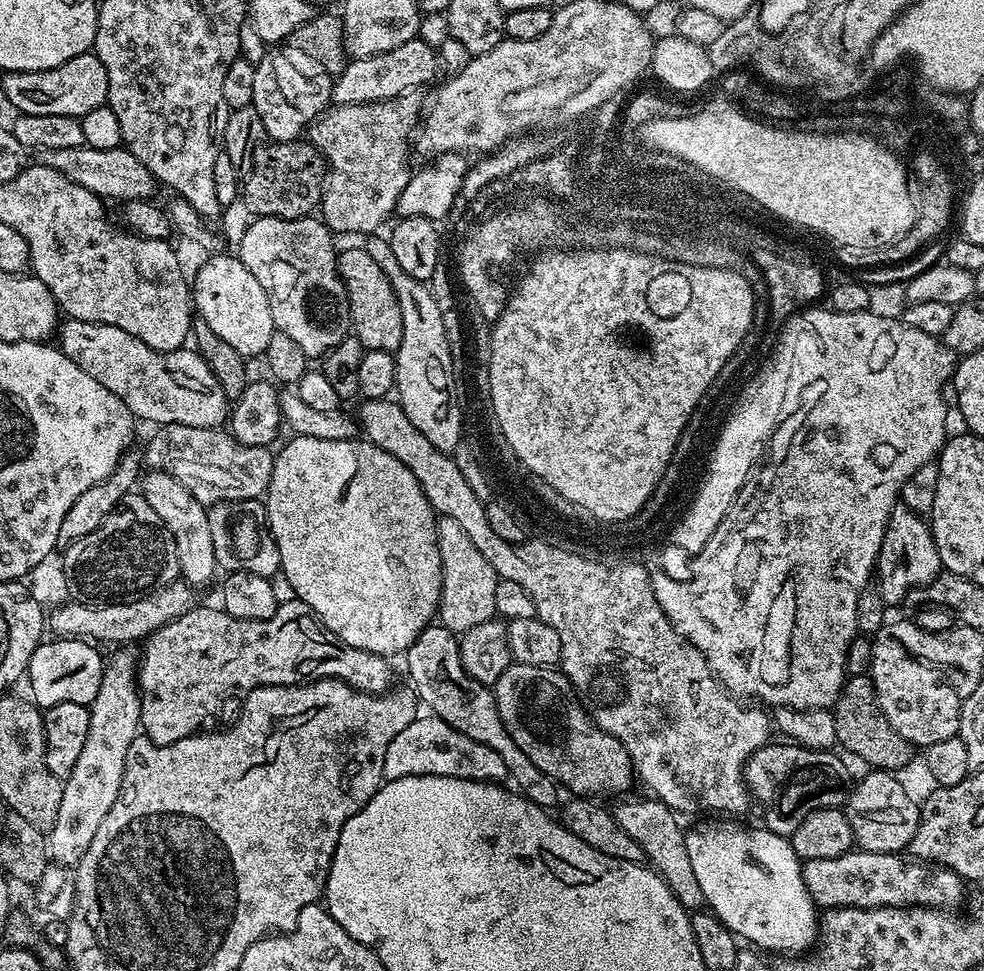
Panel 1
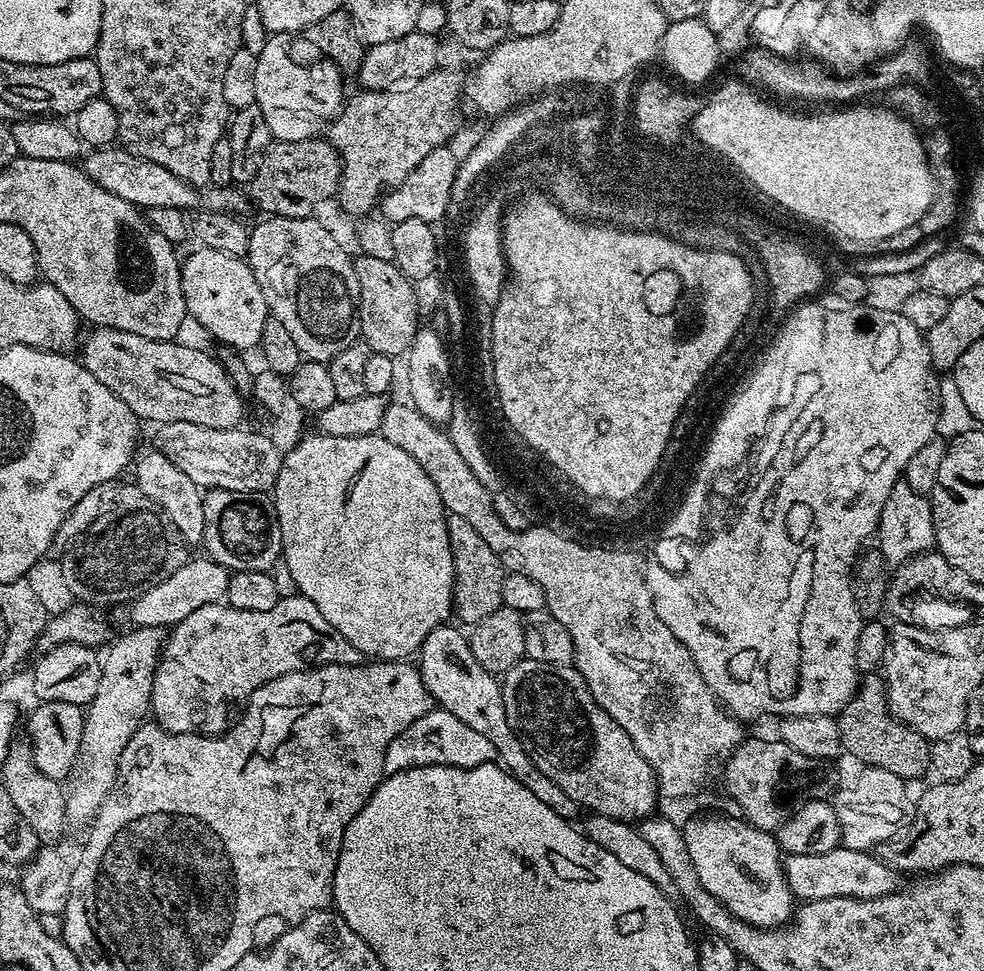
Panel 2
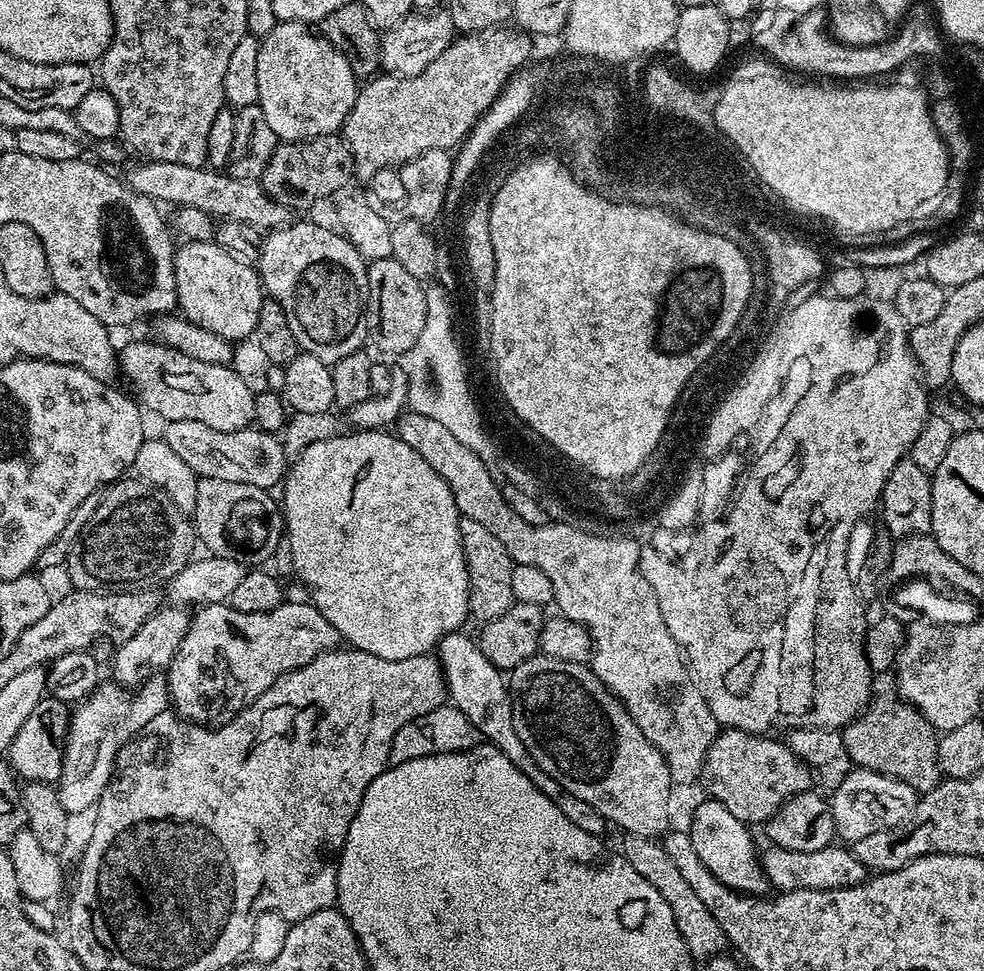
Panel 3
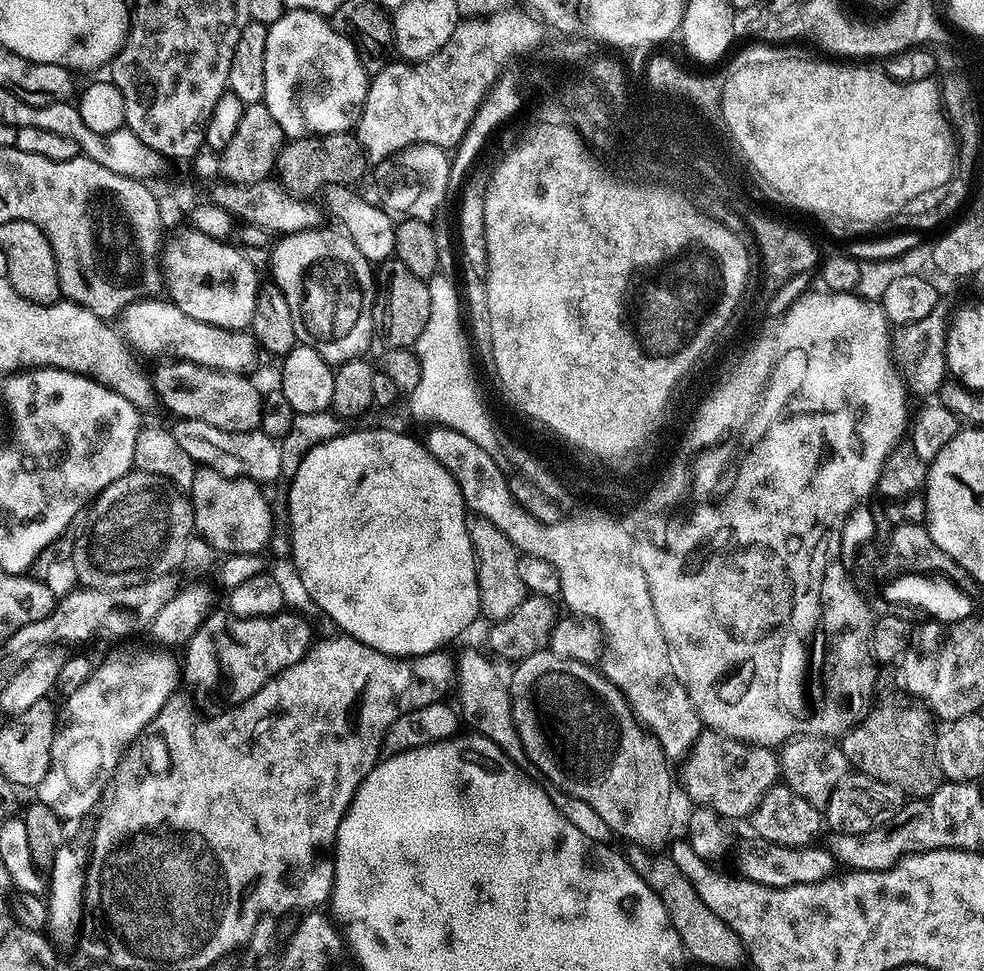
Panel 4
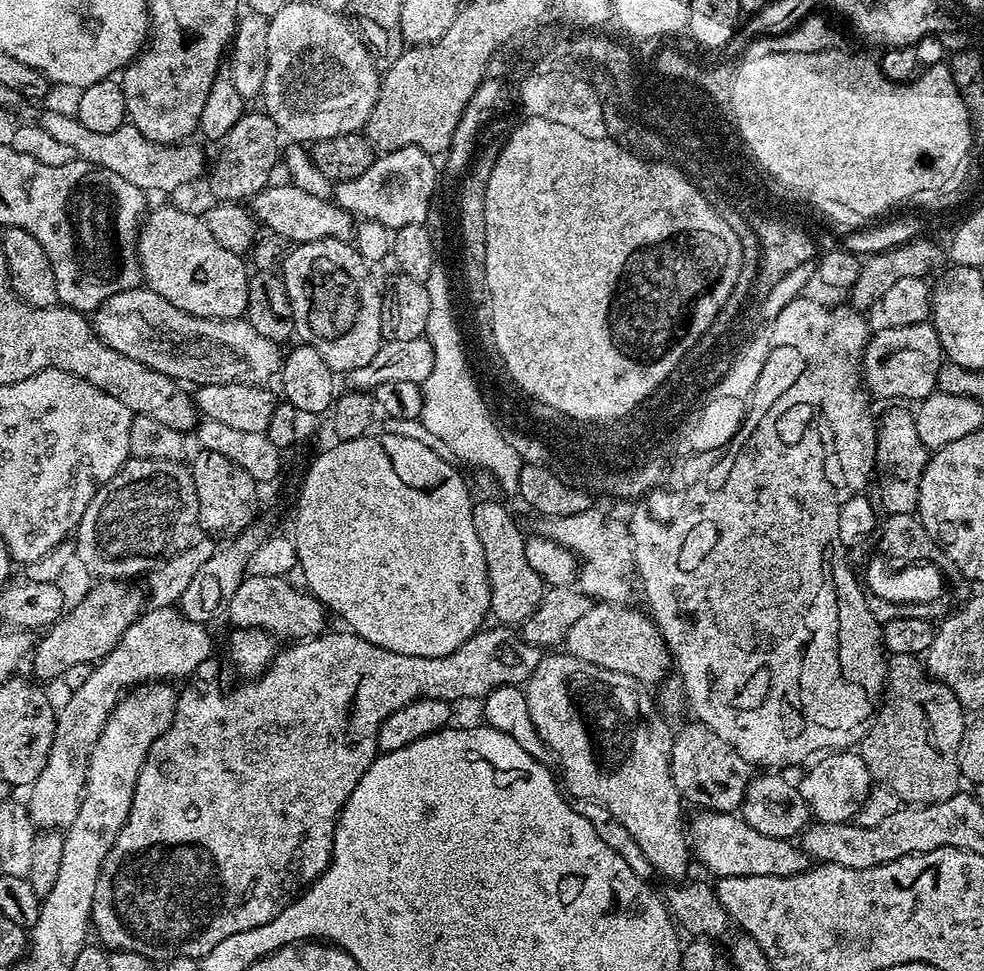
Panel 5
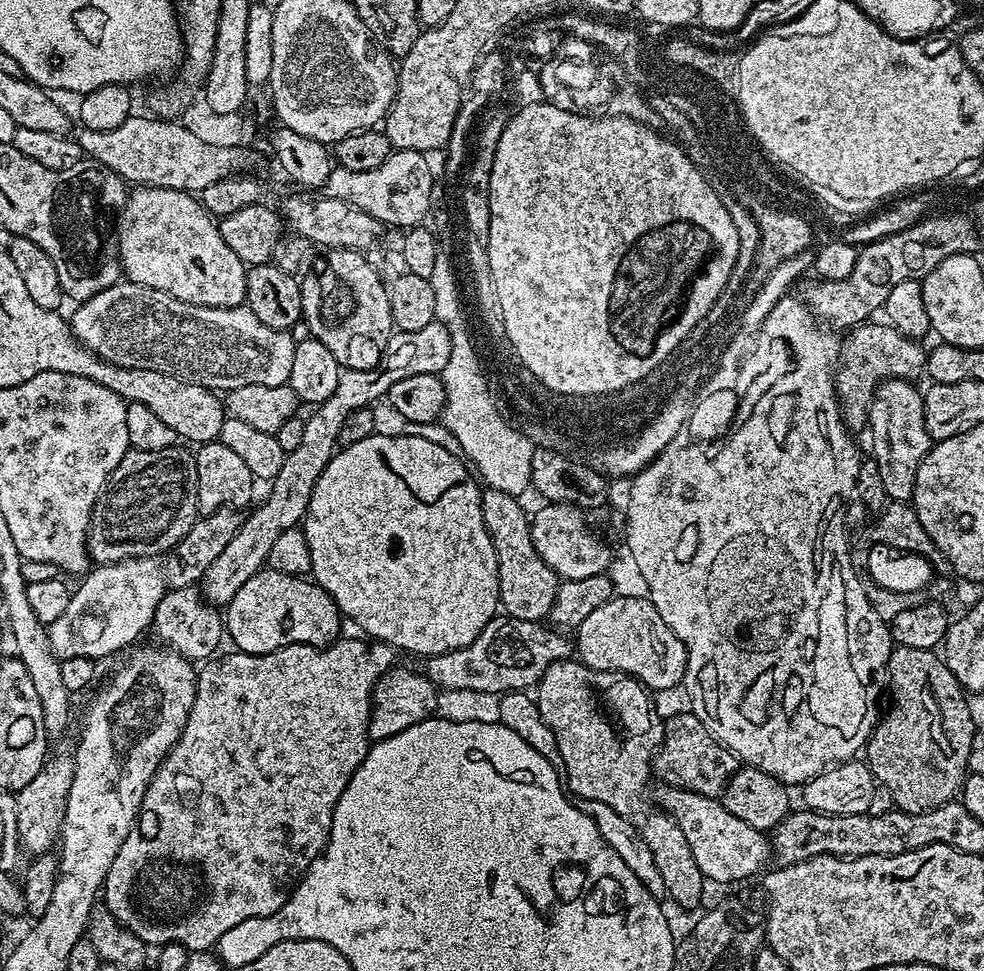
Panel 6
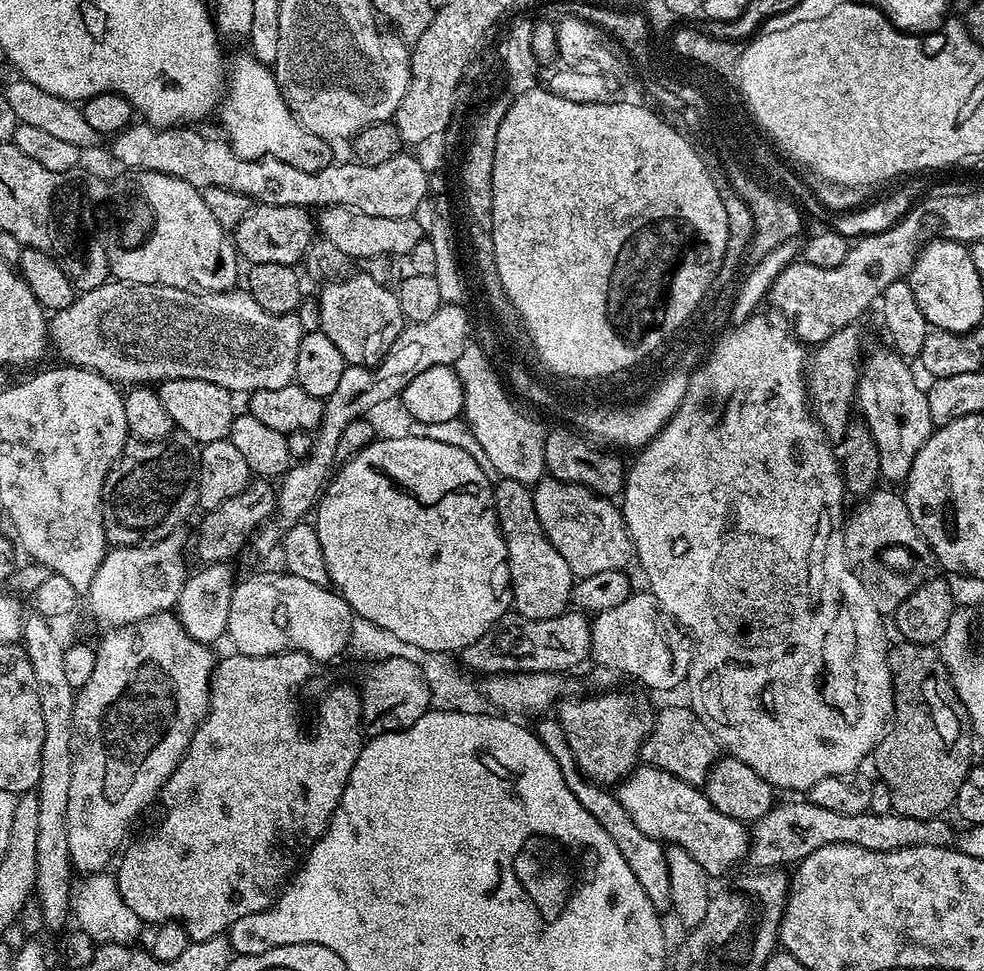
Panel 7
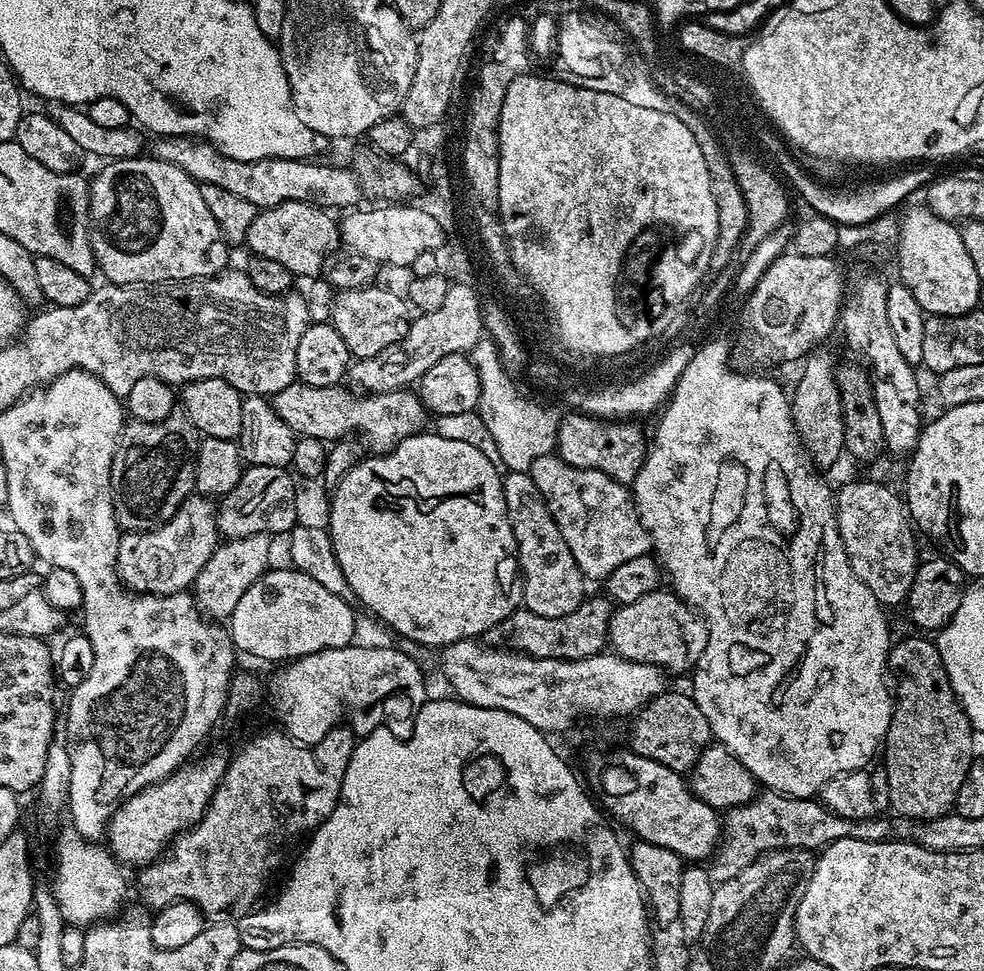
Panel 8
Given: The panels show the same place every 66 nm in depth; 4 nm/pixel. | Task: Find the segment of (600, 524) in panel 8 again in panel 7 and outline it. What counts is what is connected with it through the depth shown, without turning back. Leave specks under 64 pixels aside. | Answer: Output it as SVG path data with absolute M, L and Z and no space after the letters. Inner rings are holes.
M541 478L532 494L534 510L546 539L566 560L576 578L602 574L602 570L624 570L634 556L632 540L624 526L624 513L610 514L613 503L607 496L593 492L584 484L568 484L564 480Z

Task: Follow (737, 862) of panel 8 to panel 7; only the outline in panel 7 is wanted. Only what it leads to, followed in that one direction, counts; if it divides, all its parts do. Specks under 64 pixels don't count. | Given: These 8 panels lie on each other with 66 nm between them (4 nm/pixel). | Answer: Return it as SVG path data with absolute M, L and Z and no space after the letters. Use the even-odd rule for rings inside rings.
M792 798L789 804L773 803L770 811L755 821L750 828L750 847L746 857L753 869L783 869L784 864L795 866L806 859L814 850L831 844L853 844L866 850L889 852L899 848L913 848L923 844L948 846L953 843L952 828L947 819L923 820L899 816L891 811L886 814L874 814L871 810L858 814L838 814L838 810L826 810L804 798Z

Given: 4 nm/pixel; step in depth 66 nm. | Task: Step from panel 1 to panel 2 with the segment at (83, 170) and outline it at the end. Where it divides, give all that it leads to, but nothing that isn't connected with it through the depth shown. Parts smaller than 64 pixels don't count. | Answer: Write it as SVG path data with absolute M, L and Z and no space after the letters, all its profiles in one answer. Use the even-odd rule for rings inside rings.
M109 146L89 151L83 157L82 167L84 172L102 190L110 190L112 194L118 194L118 198L126 198L133 206L141 210L149 208L183 208L185 210L200 210L205 212L230 212L244 214L250 208L250 200L247 195L239 192L236 186L204 186L197 187L188 184L178 174L170 174L164 166L158 166L158 162L150 162L146 158L128 151L123 146Z

